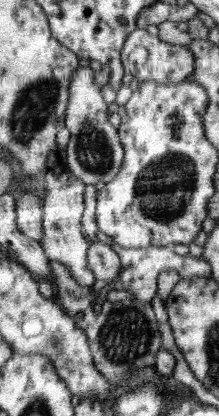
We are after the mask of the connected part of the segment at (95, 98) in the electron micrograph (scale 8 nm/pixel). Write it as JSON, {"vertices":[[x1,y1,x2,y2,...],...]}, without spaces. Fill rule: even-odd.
{"vertices":[[84,62,70,84,66,127,71,135,66,148,66,163,70,172,85,185,100,187,118,176,124,160,124,147,117,129,108,121,108,104,102,97,102,87,94,82,94,75,95,72]]}

